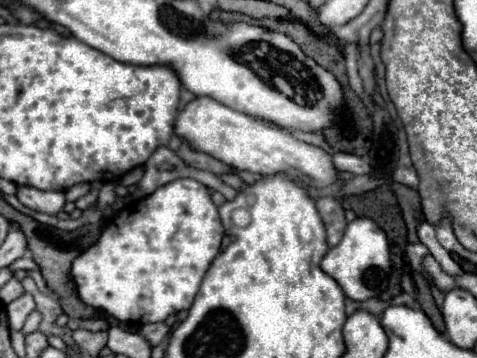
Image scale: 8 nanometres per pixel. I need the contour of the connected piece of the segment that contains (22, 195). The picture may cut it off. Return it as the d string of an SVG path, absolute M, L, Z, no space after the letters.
M18 186L16 196L30 210L46 212L46 214L58 214L62 210L64 202L66 202L64 192L58 192L58 190L38 190L38 188L32 188L32 186Z

